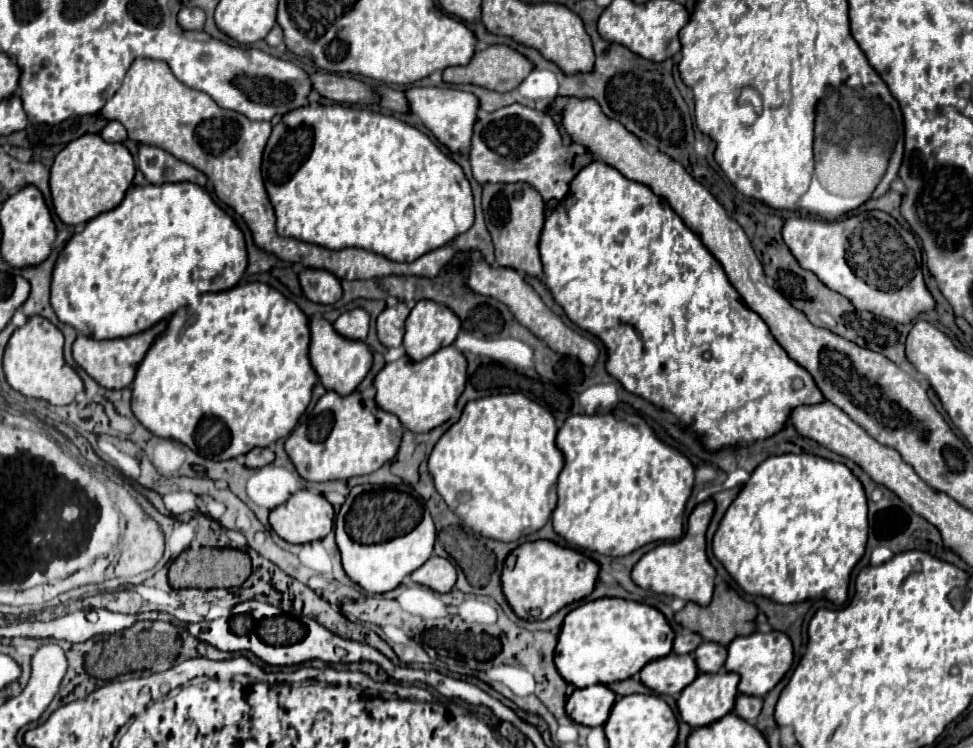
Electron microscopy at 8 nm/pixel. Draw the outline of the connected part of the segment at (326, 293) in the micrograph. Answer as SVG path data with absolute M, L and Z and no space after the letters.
M302 269L300 275L300 285L304 295L312 301L312 303L336 303L342 297L342 287L340 281L322 269Z

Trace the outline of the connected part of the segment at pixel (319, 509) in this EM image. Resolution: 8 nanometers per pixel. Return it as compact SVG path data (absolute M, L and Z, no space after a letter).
M302 489L270 513L270 525L284 541L304 545L332 531L334 507L326 497Z

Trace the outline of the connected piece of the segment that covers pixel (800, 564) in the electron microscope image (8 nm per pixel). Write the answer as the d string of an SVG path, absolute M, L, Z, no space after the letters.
M788 453L788 455L768 457L764 463L760 463L760 467L754 469L750 481L744 485L744 489L738 493L738 497L728 507L724 519L720 521L720 527L712 539L712 551L714 551L716 559L726 567L726 571L738 581L738 585L750 595L762 595L762 597L774 599L776 603L800 603L806 599L822 597L822 599L832 599L836 605L844 605L844 601L848 599L850 573L852 573L854 565L862 559L862 555L866 551L866 541L868 541L868 503L866 503L864 487L858 481L858 477L842 463L834 463L834 461L828 461L828 459L822 459L816 455L808 455L808 453L800 453L800 455Z

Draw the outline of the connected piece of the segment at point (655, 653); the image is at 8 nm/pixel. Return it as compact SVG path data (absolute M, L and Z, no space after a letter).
M604 597L588 601L566 615L554 663L564 681L574 687L610 685L630 679L646 663L672 653L672 643L674 631L658 609L636 601Z

